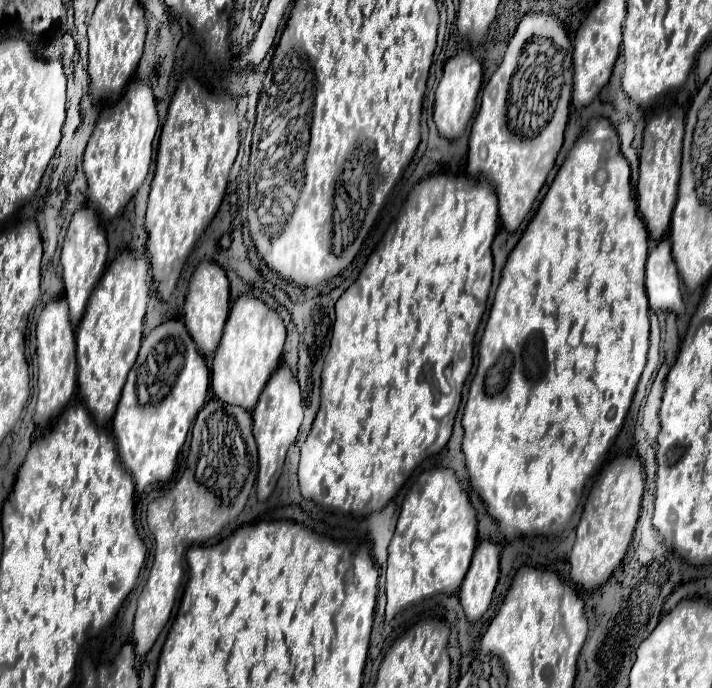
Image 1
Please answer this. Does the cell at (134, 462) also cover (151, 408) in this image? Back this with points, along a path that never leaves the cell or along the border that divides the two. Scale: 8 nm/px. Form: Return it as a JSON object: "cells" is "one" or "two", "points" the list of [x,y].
{"cells":"one","points":[[136,461]]}

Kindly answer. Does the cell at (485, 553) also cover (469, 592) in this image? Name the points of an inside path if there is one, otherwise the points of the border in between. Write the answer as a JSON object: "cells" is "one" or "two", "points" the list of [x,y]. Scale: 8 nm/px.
{"cells":"one","points":[[477,564],[469,590]]}

